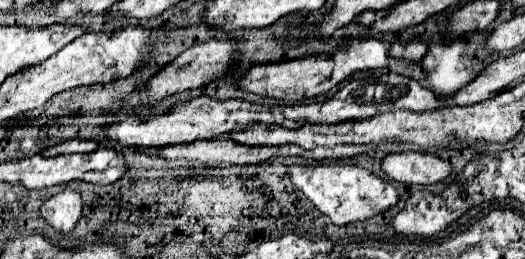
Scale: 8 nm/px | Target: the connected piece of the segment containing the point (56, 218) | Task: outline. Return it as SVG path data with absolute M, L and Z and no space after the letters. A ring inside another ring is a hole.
M64 188L42 204L42 218L60 232L70 232L82 216L80 192Z

